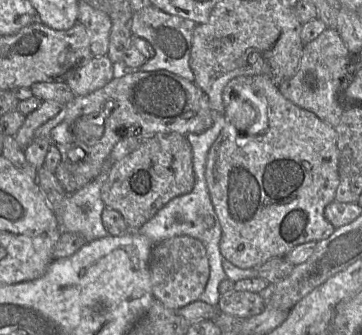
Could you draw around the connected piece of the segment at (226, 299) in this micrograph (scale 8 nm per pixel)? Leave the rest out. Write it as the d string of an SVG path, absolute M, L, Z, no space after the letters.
M234 289L232 292L220 296L217 307L219 312L248 318L263 311L266 307L266 300L259 293Z

